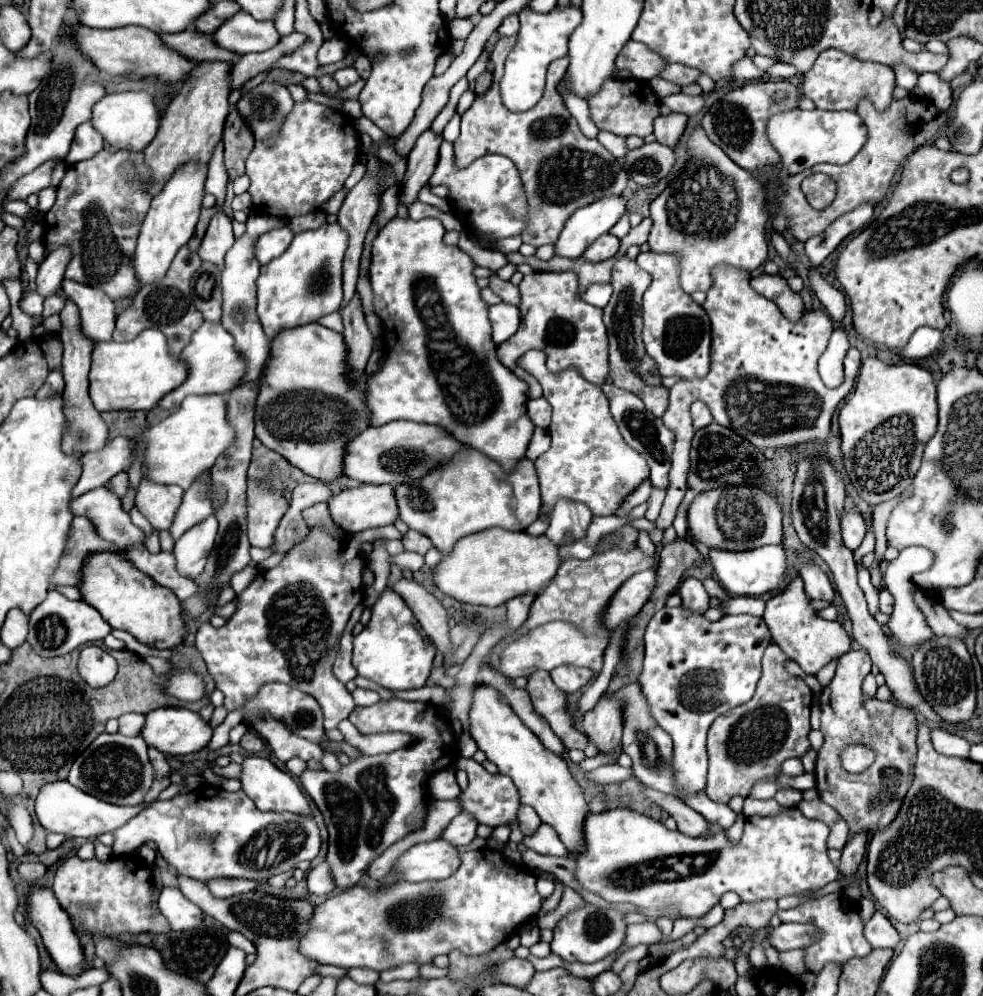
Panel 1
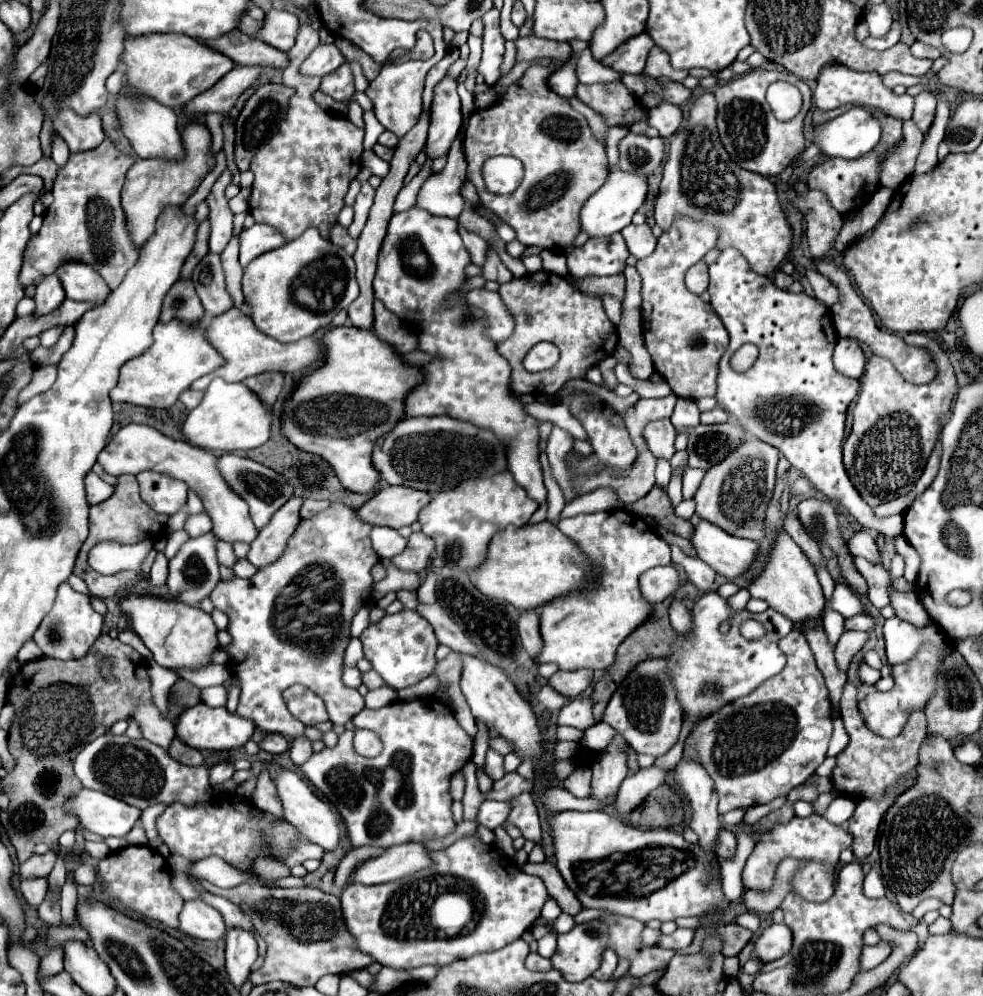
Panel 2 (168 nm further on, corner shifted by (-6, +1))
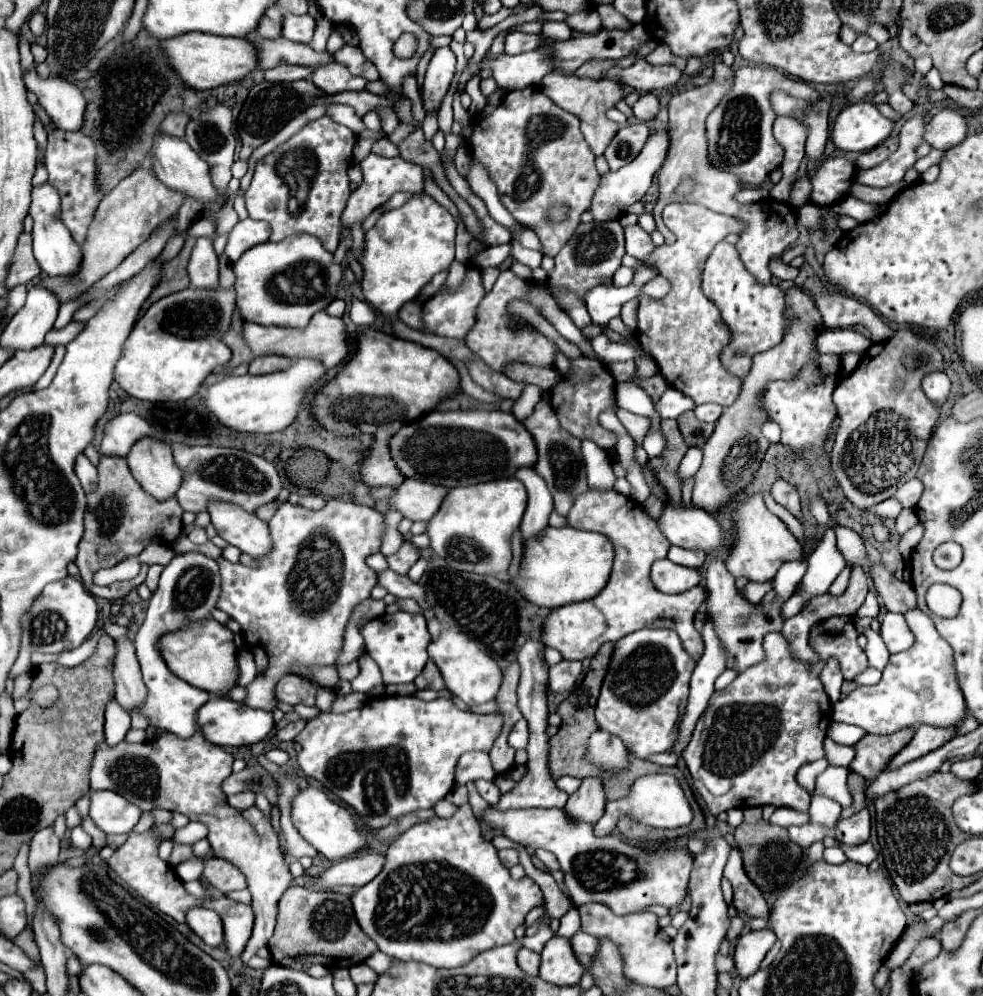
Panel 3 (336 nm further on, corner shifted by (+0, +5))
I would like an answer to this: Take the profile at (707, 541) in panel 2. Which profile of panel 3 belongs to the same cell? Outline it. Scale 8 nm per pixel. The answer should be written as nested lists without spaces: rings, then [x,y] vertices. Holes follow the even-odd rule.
[[[664,505],[658,527],[662,535],[678,547],[714,551],[722,543],[722,529],[716,519],[696,505]]]

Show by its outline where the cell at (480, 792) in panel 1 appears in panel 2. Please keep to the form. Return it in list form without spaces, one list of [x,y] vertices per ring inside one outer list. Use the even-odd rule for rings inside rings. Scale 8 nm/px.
[[[520,793],[518,797],[512,799],[512,809],[506,821],[518,827],[526,839],[540,843],[540,821],[530,793]]]

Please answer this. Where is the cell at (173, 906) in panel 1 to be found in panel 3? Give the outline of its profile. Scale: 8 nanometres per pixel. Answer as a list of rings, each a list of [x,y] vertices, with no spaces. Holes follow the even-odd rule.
[[[206,907],[190,909],[186,915],[186,923],[210,947],[218,947],[224,941],[222,919],[212,909]]]

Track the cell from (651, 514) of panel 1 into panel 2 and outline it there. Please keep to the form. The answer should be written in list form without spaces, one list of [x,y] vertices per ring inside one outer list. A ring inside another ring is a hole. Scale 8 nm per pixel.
[[[658,461],[658,465],[656,465],[656,487],[666,491],[668,481],[670,481],[670,463],[668,461]]]

